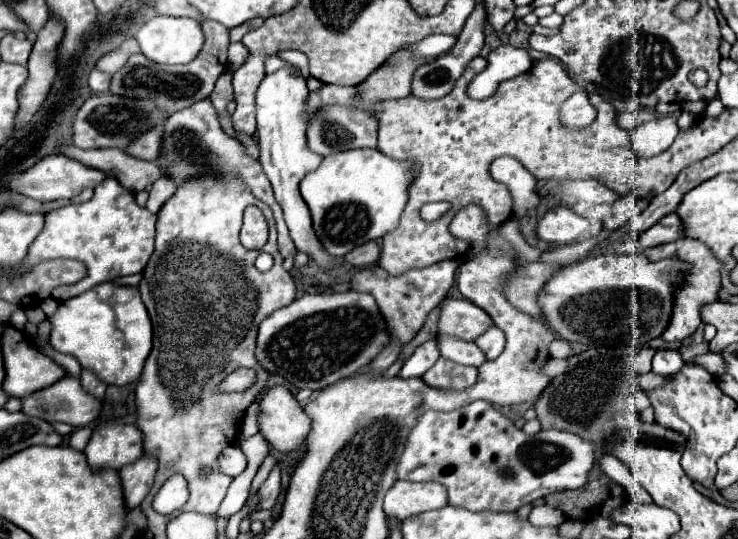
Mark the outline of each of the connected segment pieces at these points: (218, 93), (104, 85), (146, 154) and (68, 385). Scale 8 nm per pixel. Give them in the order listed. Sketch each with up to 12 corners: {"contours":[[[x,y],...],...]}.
{"contours":[[[224,72],[210,94],[216,112],[232,100],[232,72]],[[100,70],[90,74],[90,88],[94,92],[106,92],[110,74]],[[162,126],[136,136],[124,152],[132,158],[156,160]],[[64,376],[22,398],[26,416],[74,428],[92,424],[102,404]]]}

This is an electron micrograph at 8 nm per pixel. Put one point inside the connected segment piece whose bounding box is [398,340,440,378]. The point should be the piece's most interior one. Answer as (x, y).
(425, 356)

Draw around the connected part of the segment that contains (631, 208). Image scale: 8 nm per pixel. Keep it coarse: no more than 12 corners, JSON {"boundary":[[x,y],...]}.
{"boundary":[[620,196],[604,228],[620,228],[636,218],[648,200]]}

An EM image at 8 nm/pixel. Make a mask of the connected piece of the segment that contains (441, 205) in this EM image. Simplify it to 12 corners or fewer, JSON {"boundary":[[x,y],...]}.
{"boundary":[[448,202],[426,204],[420,210],[425,221],[440,218],[448,210]]}

